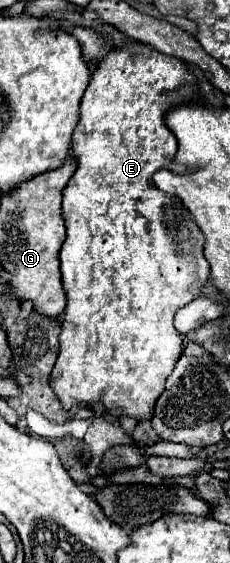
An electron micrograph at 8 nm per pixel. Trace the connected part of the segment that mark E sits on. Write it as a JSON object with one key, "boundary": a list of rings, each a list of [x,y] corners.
{"boundary":[[[132,44],[126,48],[116,48],[110,50],[98,64],[96,72],[92,74],[92,80],[84,92],[84,98],[80,102],[80,120],[74,128],[72,134],[72,156],[78,162],[78,168],[74,172],[74,176],[70,178],[68,186],[64,188],[64,202],[62,202],[62,218],[64,218],[64,226],[66,226],[66,240],[60,248],[60,270],[62,270],[62,286],[66,292],[66,300],[68,300],[68,308],[62,314],[62,332],[58,336],[60,340],[60,354],[58,360],[54,364],[54,370],[50,374],[50,386],[54,390],[54,394],[58,396],[58,400],[62,402],[62,408],[70,410],[70,406],[86,406],[92,408],[94,404],[102,404],[106,410],[106,414],[120,418],[120,416],[132,416],[136,420],[148,420],[154,414],[154,404],[158,400],[158,396],[164,390],[164,382],[170,376],[170,372],[174,370],[180,354],[182,354],[182,334],[174,328],[174,314],[186,306],[188,302],[192,302],[194,298],[200,296],[204,284],[210,278],[210,266],[206,262],[204,256],[204,234],[198,228],[198,224],[192,222],[178,222],[184,218],[184,206],[182,202],[178,202],[174,196],[160,192],[154,182],[152,176],[156,170],[160,168],[170,168],[174,172],[186,172],[184,166],[174,164],[174,154],[176,154],[176,136],[170,132],[170,128],[164,124],[164,114],[168,108],[172,108],[174,104],[180,102],[180,96],[176,94],[176,90],[184,90],[184,98],[192,100],[198,98],[196,92],[196,78],[194,74],[180,62],[174,60],[172,56],[166,56],[158,50],[154,50],[148,44]]]}

